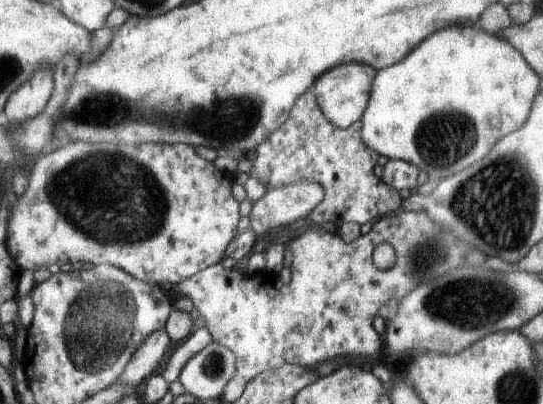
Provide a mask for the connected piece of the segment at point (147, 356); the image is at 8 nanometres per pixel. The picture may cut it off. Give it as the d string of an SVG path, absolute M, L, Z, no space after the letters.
M163 327L155 330L141 346L135 350L133 357L128 361L126 370L118 377L117 384L139 386L143 381L155 373L159 361L167 353L172 341Z

